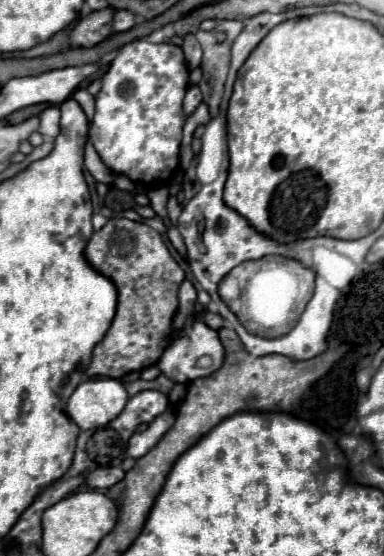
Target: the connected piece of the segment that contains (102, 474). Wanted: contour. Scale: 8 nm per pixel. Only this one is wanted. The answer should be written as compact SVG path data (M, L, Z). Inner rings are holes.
M98 467L92 473L88 473L84 483L92 489L106 489L118 483L122 477L124 477L124 471L120 467Z

